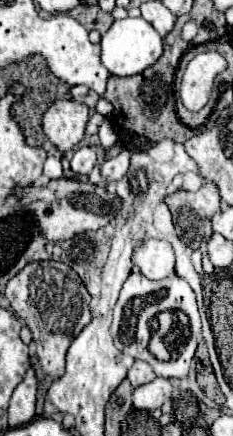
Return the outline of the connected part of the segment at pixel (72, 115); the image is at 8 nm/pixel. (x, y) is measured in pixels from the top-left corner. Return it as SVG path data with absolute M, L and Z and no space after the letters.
M56 100L44 114L42 128L46 138L60 148L60 152L72 150L84 138L88 122L88 106L78 100Z

